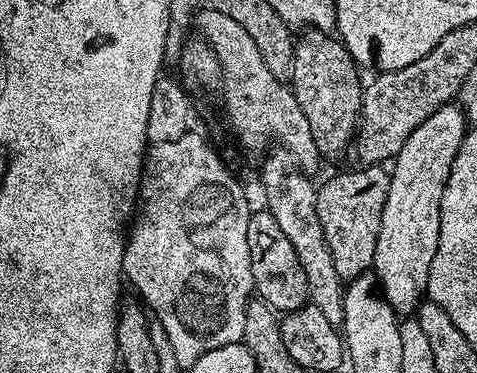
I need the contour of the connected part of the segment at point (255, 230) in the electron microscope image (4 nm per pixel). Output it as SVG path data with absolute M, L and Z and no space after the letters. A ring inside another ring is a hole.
M266 211L252 212L247 238L253 267L254 292L258 300L264 301L269 308L280 315L292 313L308 304L305 270L301 268L301 259L297 259L297 251L293 251L293 243L289 243L285 231L281 231L277 219Z

